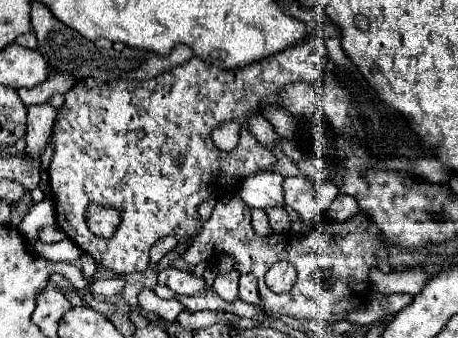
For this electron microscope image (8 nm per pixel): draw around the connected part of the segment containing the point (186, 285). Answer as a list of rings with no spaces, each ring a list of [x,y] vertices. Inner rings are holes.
[[[174,267],[162,269],[158,273],[158,283],[168,285],[178,295],[196,295],[206,289],[204,279],[196,277],[190,271],[182,271],[182,269],[174,269]]]

